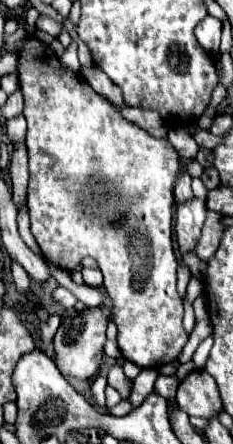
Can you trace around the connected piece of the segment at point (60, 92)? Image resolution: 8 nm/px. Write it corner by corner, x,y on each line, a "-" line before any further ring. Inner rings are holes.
27,38
19,52
19,86
25,96
29,150
29,218
45,258
63,270
75,270
79,256
97,260
105,276
105,290
113,304
117,342
125,360
139,368
175,362
187,344
183,328
183,300
177,292
177,258
173,252
173,182
181,160
169,140
153,138
127,122
117,108
99,96
85,80
63,74
53,50

